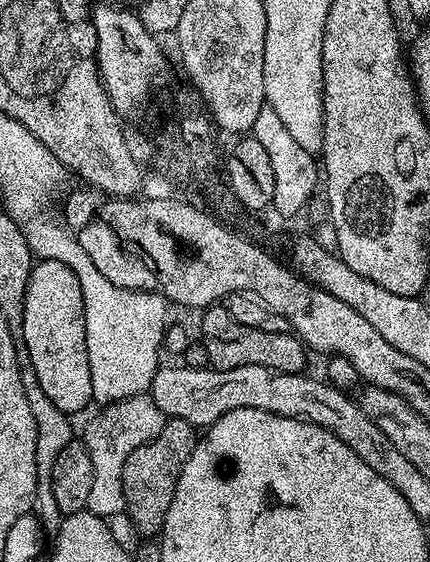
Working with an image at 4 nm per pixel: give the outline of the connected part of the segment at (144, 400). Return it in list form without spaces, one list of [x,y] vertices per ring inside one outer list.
[[[138,393],[127,399],[114,401],[112,405],[100,408],[99,414],[91,421],[87,429],[85,444],[91,464],[91,486],[87,499],[86,512],[94,517],[111,519],[114,513],[122,514],[123,507],[123,468],[125,459],[137,451],[149,439],[161,431],[165,420],[163,413],[153,403],[147,393]]]

